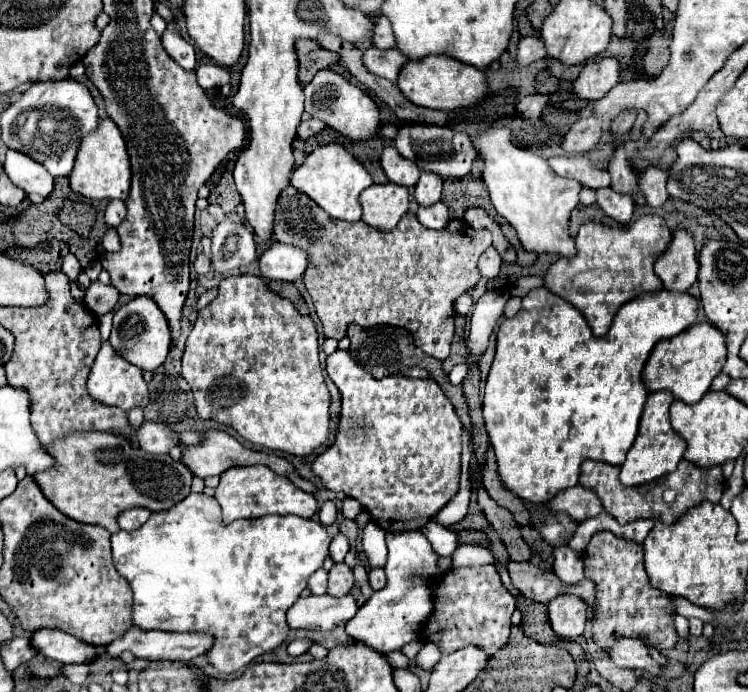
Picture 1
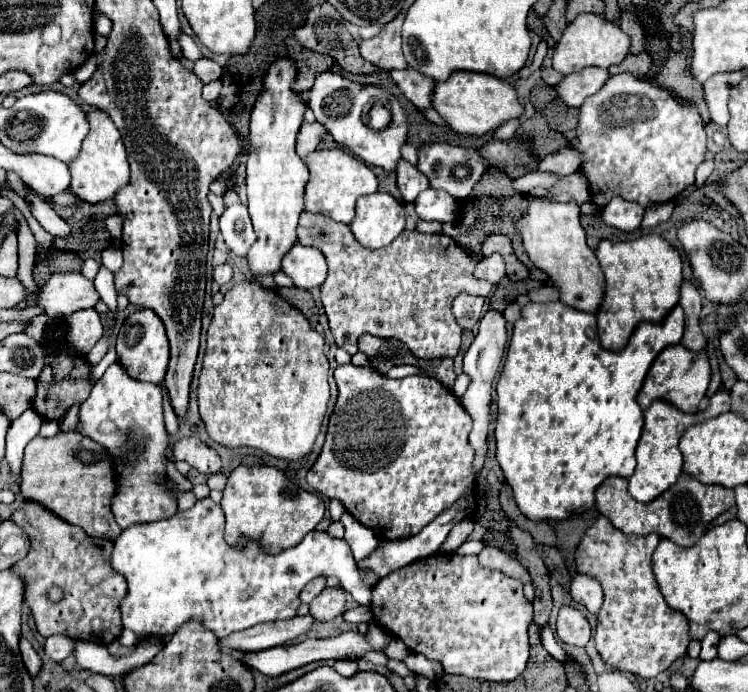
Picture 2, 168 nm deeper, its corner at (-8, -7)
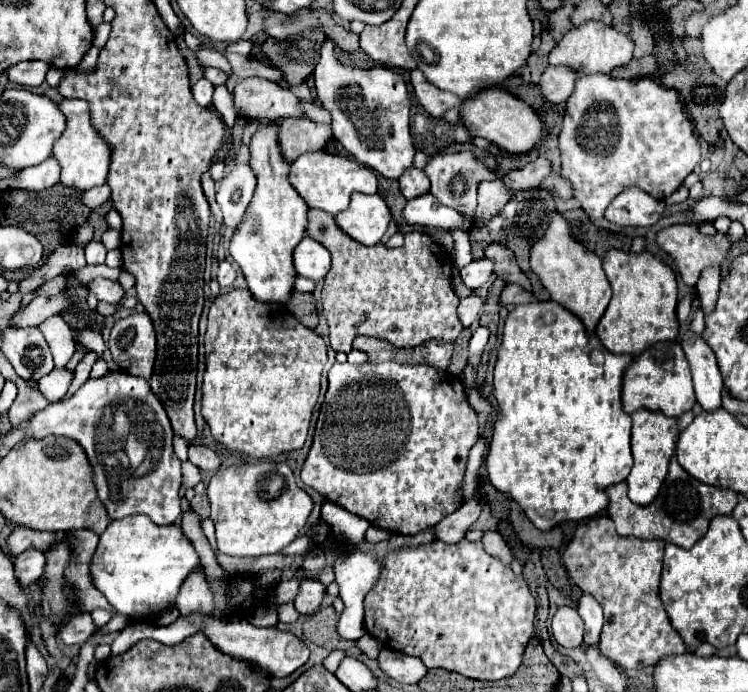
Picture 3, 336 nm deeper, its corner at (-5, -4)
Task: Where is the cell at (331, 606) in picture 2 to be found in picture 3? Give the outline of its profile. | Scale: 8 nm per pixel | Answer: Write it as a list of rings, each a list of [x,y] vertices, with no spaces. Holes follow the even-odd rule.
[[[302,579],[298,595],[294,599],[294,607],[300,615],[310,615],[318,611],[322,599],[324,599],[324,585],[316,579]]]

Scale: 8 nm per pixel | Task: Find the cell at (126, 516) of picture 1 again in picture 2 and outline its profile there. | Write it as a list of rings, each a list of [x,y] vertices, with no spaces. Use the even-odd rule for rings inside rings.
[[[115,362],[97,380],[89,398],[81,404],[81,410],[79,410],[77,432],[103,444],[115,460],[115,472],[119,476],[119,490],[117,490],[117,496],[113,498],[113,514],[115,514],[115,520],[121,528],[127,528],[131,524],[157,522],[157,520],[173,516],[173,512],[177,510],[177,506],[173,504],[173,496],[169,496],[169,492],[165,492],[165,488],[161,488],[157,482],[157,478],[165,476],[163,460],[165,460],[165,452],[169,446],[167,430],[163,424],[163,404],[161,402],[163,402],[163,398],[161,398],[159,386],[131,378],[125,372],[125,368],[119,362]]]

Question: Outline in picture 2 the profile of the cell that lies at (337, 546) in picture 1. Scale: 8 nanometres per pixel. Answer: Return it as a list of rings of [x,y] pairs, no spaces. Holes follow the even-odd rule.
[[[345,512],[341,516],[341,522],[345,526],[345,542],[349,544],[355,560],[365,560],[367,554],[371,554],[373,546],[377,546],[379,538],[367,528],[363,526],[359,520],[355,520],[349,512]]]

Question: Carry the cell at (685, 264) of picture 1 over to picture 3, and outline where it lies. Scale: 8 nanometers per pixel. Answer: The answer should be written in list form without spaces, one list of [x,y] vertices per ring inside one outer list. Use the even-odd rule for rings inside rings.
[[[692,331],[682,335],[680,345],[692,369],[696,403],[708,413],[716,411],[722,405],[724,385],[722,385],[722,375],[718,371],[718,363],[714,361],[712,349],[706,345],[706,341],[702,343],[702,337],[698,337]]]

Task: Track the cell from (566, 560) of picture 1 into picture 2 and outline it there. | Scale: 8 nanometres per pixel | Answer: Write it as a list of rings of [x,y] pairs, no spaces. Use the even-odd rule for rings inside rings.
[[[577,572],[571,580],[569,594],[575,602],[583,604],[589,612],[593,612],[593,614],[599,612],[601,602],[603,602],[603,592],[601,592],[601,584],[597,584],[597,580],[593,580],[593,576]]]

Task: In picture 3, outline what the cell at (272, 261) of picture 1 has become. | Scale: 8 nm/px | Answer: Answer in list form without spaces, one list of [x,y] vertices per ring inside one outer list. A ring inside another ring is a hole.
[[[304,237],[294,251],[294,265],[298,275],[320,281],[330,269],[330,253],[312,237]]]

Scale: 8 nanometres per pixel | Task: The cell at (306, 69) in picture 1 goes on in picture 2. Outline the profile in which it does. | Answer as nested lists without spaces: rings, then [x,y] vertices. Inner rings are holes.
[[[287,38],[285,44],[287,44],[289,58],[295,60],[297,70],[299,70],[297,82],[295,82],[295,90],[297,90],[297,92],[307,92],[307,90],[311,90],[315,78],[331,68],[333,58],[331,58],[331,56],[325,56],[325,54],[315,54],[315,52],[311,52],[311,50],[303,48],[295,38]]]

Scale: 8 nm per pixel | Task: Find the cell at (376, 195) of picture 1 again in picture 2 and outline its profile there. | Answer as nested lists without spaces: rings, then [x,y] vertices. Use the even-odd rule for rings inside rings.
[[[375,192],[361,196],[351,232],[363,246],[383,248],[405,230],[405,214],[405,204],[391,194]]]

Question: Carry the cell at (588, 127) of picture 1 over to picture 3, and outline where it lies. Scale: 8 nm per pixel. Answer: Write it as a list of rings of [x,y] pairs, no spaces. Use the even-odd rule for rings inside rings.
[[[538,157],[538,159],[530,161],[528,165],[524,165],[522,169],[510,171],[508,175],[502,177],[502,181],[510,189],[510,193],[518,193],[518,191],[526,191],[526,189],[536,189],[542,183],[542,179],[546,179],[548,175],[550,175],[548,161]]]

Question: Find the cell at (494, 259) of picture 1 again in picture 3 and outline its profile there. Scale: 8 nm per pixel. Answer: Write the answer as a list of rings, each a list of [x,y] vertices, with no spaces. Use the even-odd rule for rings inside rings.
[[[480,259],[480,261],[472,261],[470,265],[466,265],[462,271],[460,271],[460,277],[462,277],[462,283],[468,287],[468,289],[478,289],[480,285],[484,285],[488,281],[488,277],[492,275],[492,261],[490,259]]]

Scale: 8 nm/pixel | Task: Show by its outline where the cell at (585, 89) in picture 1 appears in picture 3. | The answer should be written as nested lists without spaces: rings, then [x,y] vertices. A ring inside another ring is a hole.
[[[550,65],[542,73],[538,87],[540,87],[544,99],[548,99],[550,103],[562,103],[574,91],[576,77],[578,77],[578,73],[574,73],[572,69],[562,69],[562,67],[552,67]]]

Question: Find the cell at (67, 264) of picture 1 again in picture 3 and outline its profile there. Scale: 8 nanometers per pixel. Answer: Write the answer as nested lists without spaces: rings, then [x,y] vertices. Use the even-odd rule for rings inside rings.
[[[90,241],[88,245],[86,245],[86,263],[104,263],[104,259],[106,259],[106,247],[104,247],[104,243],[102,241]]]

